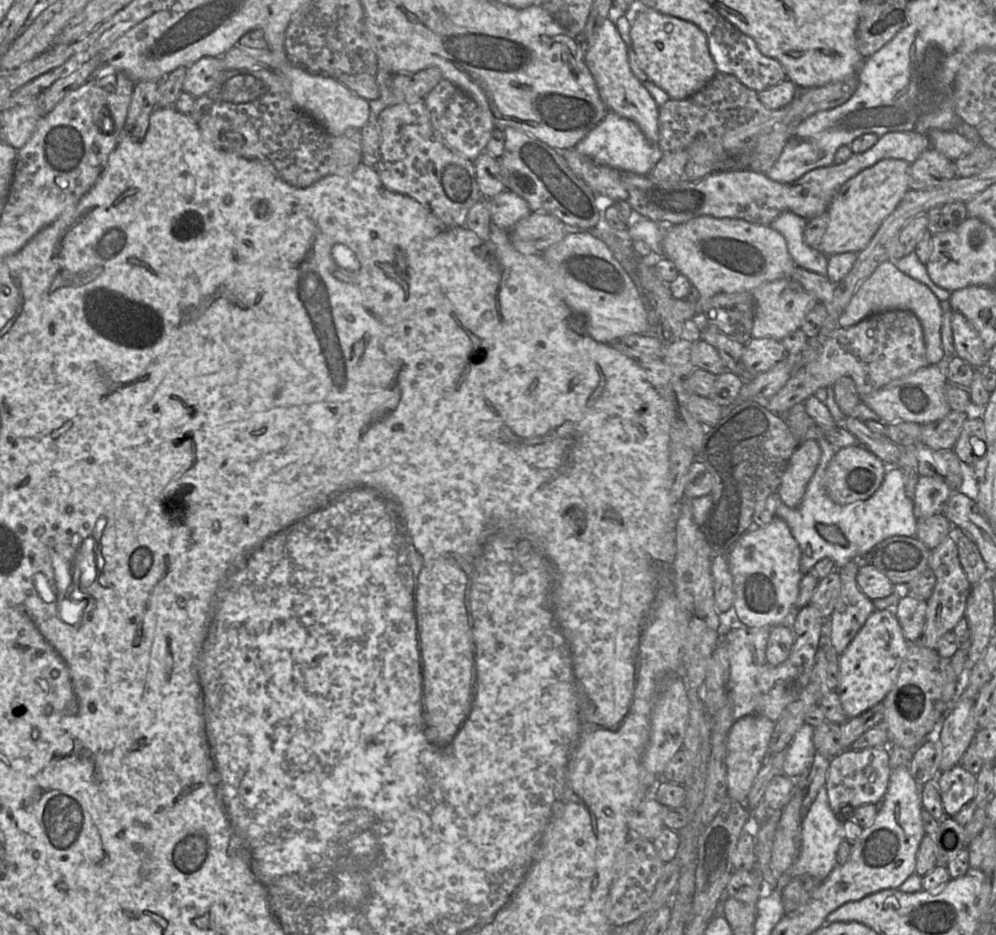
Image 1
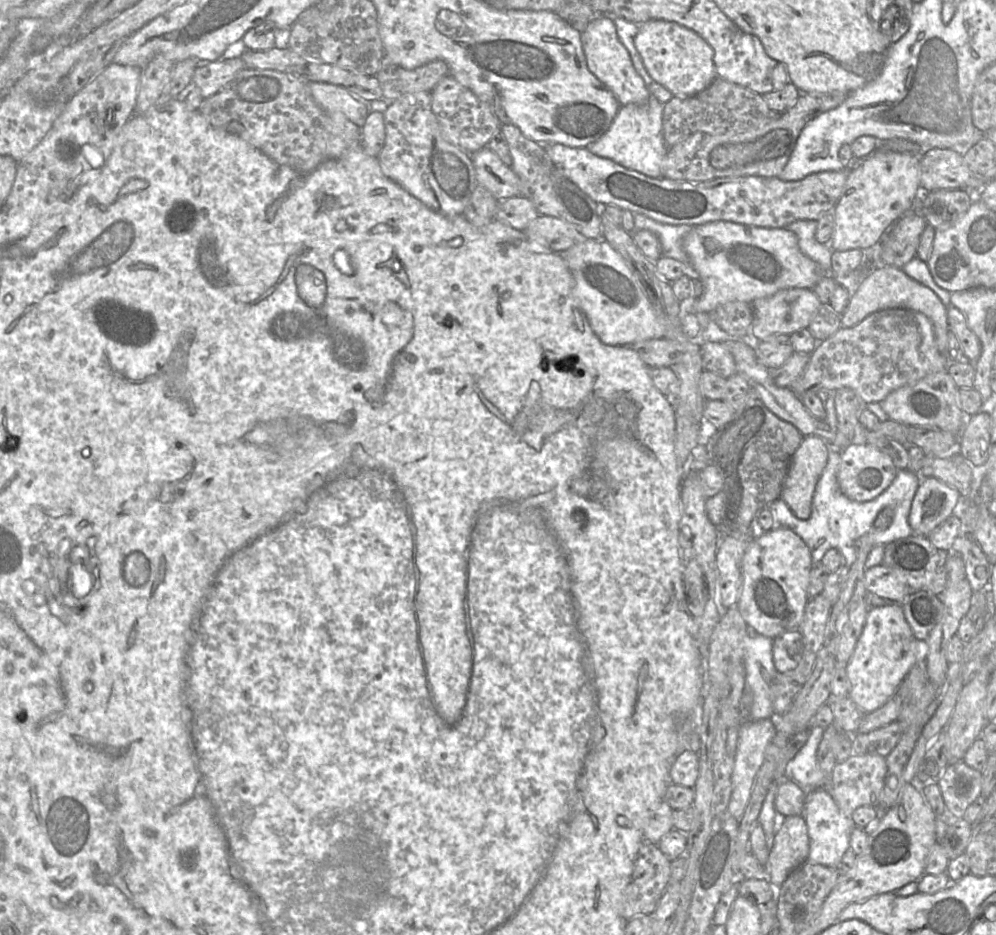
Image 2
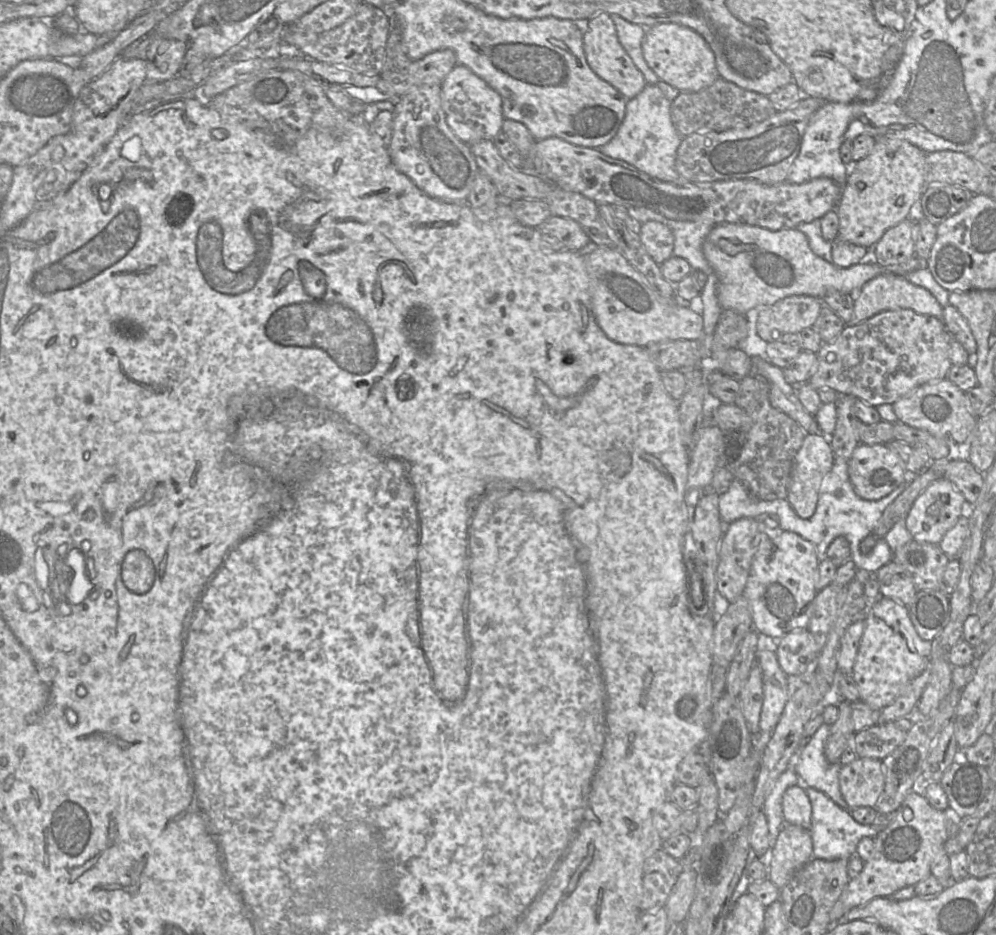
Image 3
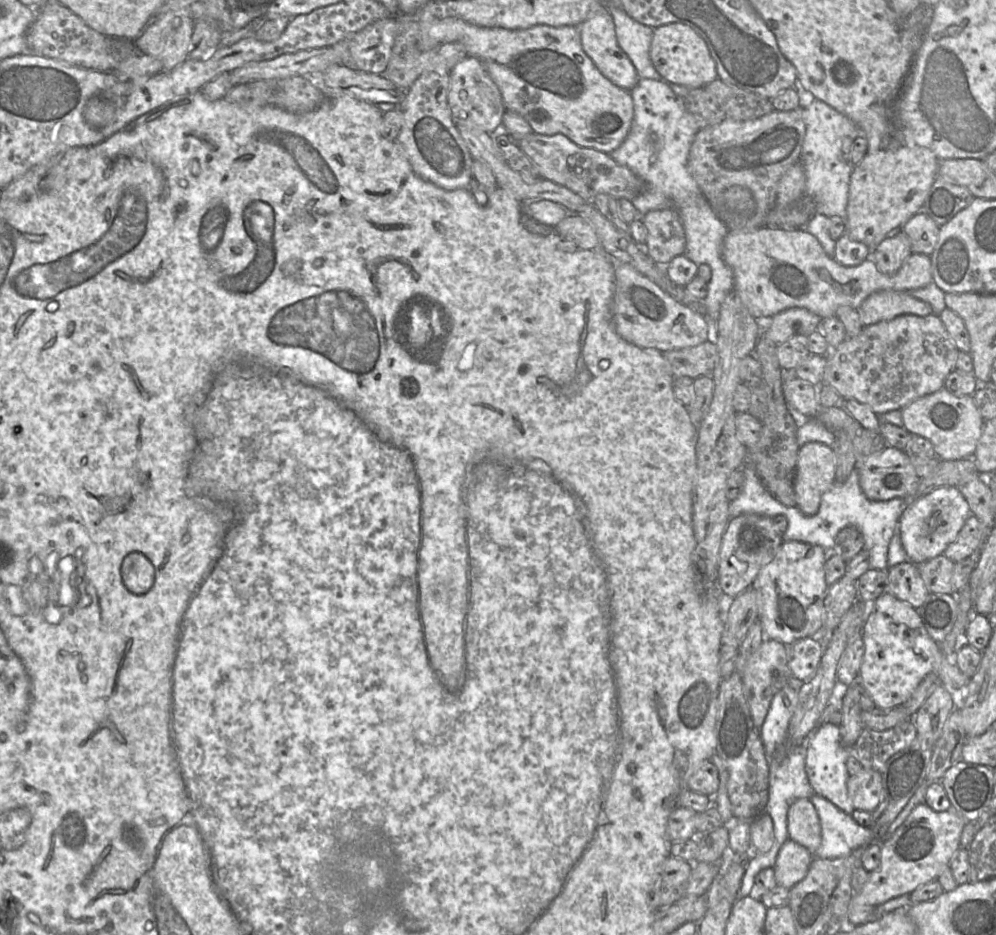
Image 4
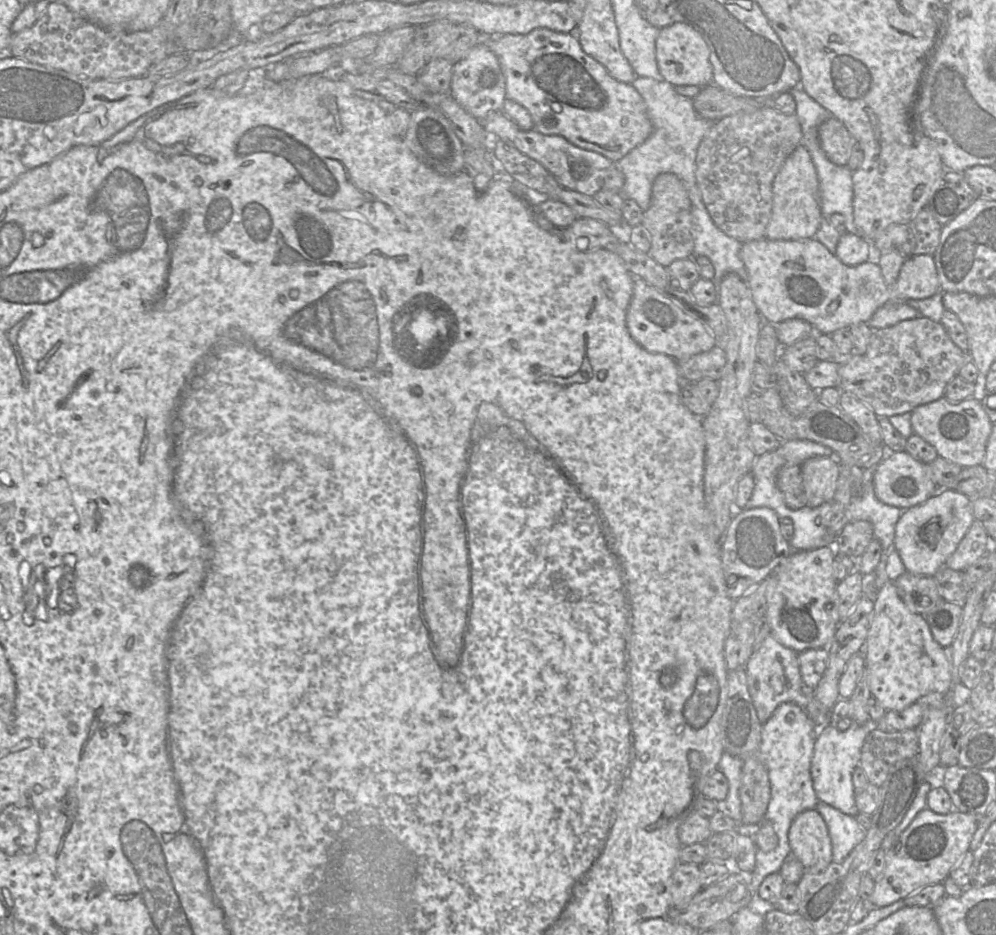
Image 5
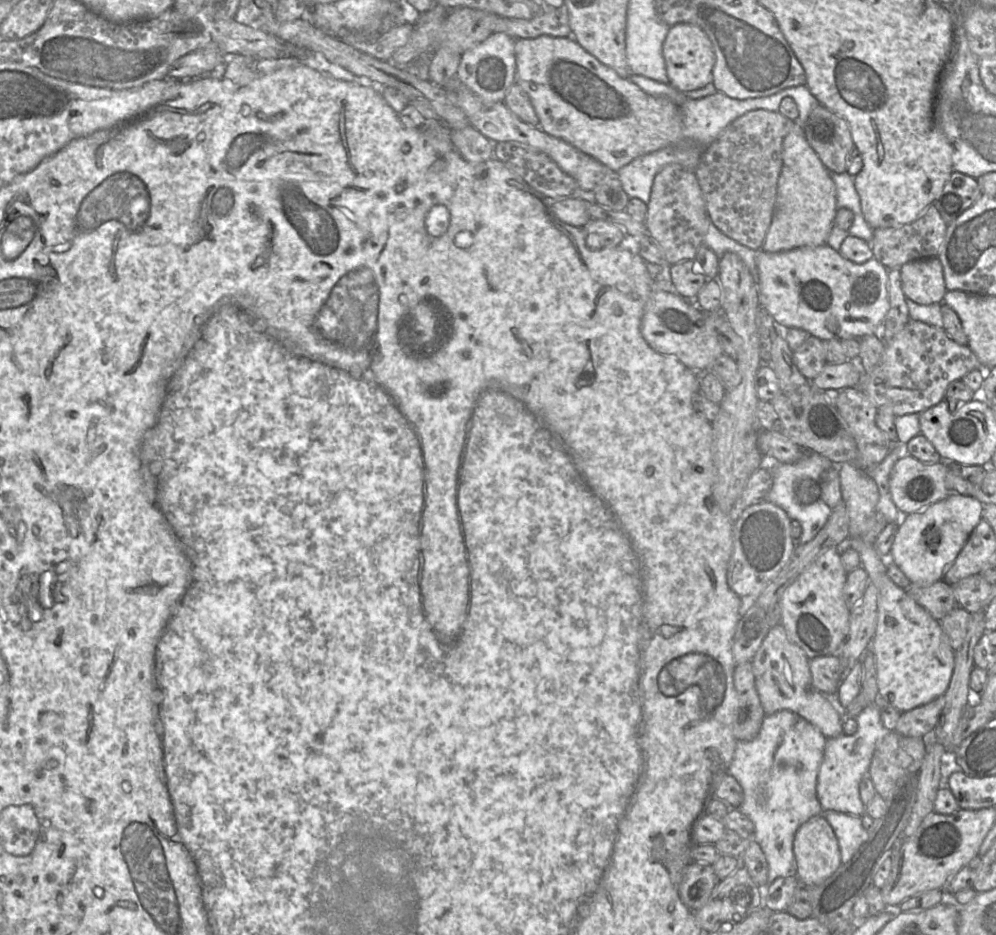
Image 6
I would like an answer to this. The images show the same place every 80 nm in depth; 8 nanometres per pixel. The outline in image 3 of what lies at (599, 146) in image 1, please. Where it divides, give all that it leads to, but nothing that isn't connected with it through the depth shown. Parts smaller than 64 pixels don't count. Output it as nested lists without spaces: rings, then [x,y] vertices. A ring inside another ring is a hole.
[[[647,84],[638,95],[627,101],[625,117],[616,135],[608,143],[599,147],[599,151],[608,157],[626,162],[652,178],[672,183],[689,182],[680,177],[675,167],[677,149],[683,137],[679,135],[673,125],[671,103],[672,101],[665,97],[656,84]]]

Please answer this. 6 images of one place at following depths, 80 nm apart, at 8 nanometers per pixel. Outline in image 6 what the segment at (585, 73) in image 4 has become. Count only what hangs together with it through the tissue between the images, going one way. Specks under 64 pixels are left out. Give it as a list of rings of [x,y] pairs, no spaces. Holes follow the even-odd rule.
[[[541,35],[533,39],[519,38],[515,40],[516,78],[515,82],[520,85],[528,95],[539,119],[539,127],[548,135],[564,140],[581,152],[595,158],[613,173],[629,164],[632,160],[645,154],[660,150],[668,146],[682,145],[686,138],[683,133],[683,122],[679,107],[668,97],[653,96],[643,91],[629,78],[621,77],[616,71],[601,63],[597,58],[588,53],[572,37],[553,37]]]

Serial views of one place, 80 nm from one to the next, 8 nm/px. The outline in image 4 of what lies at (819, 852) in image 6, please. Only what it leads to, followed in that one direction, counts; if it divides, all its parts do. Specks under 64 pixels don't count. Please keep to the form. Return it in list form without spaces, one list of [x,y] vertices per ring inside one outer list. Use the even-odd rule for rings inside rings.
[[[808,798],[795,800],[787,814],[788,837],[805,846],[813,855],[822,841],[821,824],[817,811]]]

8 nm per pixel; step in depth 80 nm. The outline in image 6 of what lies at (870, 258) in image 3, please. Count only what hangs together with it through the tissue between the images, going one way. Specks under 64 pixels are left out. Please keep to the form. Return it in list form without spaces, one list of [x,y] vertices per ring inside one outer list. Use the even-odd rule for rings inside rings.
[[[829,245],[799,247],[788,251],[756,251],[759,281],[759,304],[773,317],[780,328],[800,328],[821,340],[862,338],[881,328],[887,311],[888,269],[875,258],[854,263]],[[938,257],[916,259],[900,268],[905,298],[928,305],[943,303],[947,291],[942,264]]]

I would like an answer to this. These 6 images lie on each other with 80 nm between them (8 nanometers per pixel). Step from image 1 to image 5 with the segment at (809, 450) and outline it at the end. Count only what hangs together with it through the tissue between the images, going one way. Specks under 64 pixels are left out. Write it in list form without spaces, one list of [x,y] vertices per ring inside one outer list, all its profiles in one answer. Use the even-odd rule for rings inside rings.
[[[815,456],[800,465],[806,507],[833,500],[839,476],[838,458]]]

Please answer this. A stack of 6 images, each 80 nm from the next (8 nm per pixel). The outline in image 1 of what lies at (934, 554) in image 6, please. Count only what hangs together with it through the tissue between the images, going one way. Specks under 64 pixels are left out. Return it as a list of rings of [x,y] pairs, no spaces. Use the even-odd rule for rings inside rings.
[[[919,476],[913,499],[916,519],[942,514],[942,508],[952,489],[943,481],[931,476]]]

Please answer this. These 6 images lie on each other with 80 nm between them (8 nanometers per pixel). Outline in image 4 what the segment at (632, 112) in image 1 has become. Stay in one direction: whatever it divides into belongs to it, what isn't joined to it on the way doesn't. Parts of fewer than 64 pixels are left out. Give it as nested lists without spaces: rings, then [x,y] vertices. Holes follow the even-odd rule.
[[[601,4],[578,27],[581,45],[586,55],[593,61],[598,70],[616,86],[631,91],[638,83],[640,77],[628,58],[619,47],[613,18],[606,4]]]

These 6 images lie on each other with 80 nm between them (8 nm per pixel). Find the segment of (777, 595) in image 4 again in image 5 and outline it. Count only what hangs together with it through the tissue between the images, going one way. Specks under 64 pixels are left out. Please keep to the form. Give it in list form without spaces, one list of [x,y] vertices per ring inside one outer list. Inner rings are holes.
[[[831,546],[820,547],[808,550],[792,550],[789,555],[787,555],[769,574],[769,578],[772,578],[767,589],[767,611],[766,618],[771,627],[771,634],[783,645],[795,650],[796,652],[801,652],[810,648],[824,648],[829,645],[833,639],[836,629],[840,622],[842,621],[838,613],[838,593],[837,584],[838,580],[834,577],[833,572],[833,561],[835,554],[837,552]]]

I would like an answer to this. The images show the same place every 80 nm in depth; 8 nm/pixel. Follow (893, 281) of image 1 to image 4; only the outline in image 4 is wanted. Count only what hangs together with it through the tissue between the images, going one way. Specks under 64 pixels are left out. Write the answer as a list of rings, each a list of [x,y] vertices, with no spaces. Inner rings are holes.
[[[879,290],[862,302],[858,313],[864,327],[902,314],[927,316],[933,310],[929,303],[913,297],[907,291]]]

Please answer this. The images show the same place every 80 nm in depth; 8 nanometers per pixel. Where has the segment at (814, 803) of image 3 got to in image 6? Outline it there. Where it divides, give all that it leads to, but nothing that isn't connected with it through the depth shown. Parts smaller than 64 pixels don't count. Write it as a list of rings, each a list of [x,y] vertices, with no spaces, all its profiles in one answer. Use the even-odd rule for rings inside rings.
[[[823,810],[822,815],[829,822],[838,839],[841,862],[844,864],[850,861],[869,836],[861,818],[834,810]]]

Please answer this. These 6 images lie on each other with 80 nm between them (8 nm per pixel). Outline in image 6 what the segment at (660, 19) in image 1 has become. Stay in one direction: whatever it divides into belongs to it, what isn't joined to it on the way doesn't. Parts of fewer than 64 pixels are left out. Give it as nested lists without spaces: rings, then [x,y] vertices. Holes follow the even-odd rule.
[[[689,23],[670,26],[663,43],[662,54],[669,84],[678,91],[688,92],[700,89],[712,82],[716,58],[708,35],[700,27]]]

